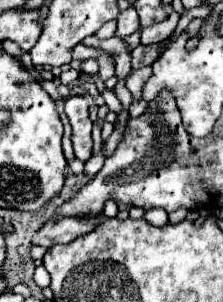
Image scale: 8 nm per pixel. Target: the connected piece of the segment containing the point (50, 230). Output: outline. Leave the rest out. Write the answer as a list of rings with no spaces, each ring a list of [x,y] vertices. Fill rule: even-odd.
[[[57,218],[57,220],[47,220],[43,228],[33,236],[35,246],[51,248],[55,244],[69,244],[75,238],[89,234],[93,230],[93,222],[79,220],[79,218]]]

